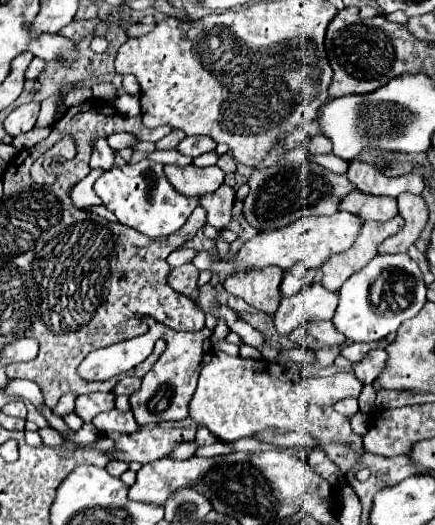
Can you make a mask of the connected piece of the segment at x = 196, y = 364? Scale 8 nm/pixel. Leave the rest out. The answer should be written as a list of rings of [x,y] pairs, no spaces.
[[[151,322],[153,336],[160,336],[166,342],[165,352],[161,354],[159,362],[143,376],[143,384],[135,396],[129,398],[131,410],[139,426],[157,426],[161,422],[177,422],[187,418],[187,404],[197,386],[197,378],[201,372],[201,362],[208,351],[208,358],[212,353],[210,334],[207,327],[200,331],[175,331],[156,322]]]

